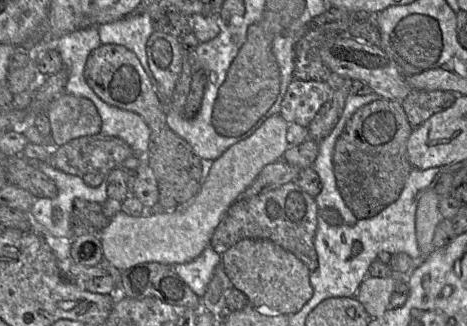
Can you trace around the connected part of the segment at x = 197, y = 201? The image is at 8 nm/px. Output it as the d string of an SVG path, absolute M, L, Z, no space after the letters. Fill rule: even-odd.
M280 113L267 118L250 136L233 144L213 160L198 192L173 210L140 216L118 212L100 232L104 259L120 271L147 262L175 265L194 260L210 245L226 210L266 165L283 157L289 147L286 137L288 126Z

